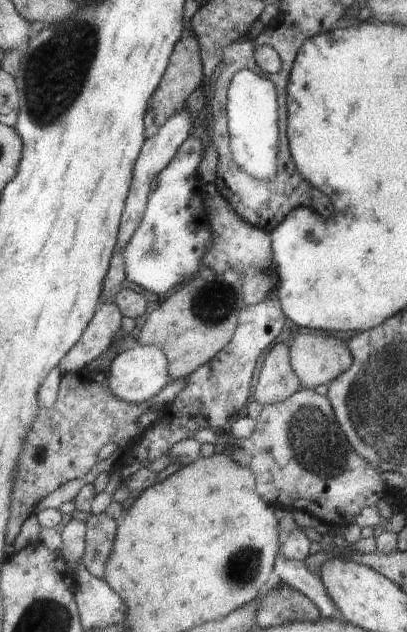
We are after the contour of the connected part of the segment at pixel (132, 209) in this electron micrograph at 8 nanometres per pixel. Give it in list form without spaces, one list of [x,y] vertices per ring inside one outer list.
[[[183,110],[183,113],[176,113],[170,117],[158,130],[149,136],[146,141],[145,147],[139,156],[138,163],[135,164],[134,181],[131,184],[130,193],[127,196],[126,211],[123,212],[122,229],[119,232],[119,241],[117,251],[114,252],[113,259],[111,260],[111,269],[107,273],[106,284],[103,285],[103,295],[107,295],[113,287],[117,287],[119,283],[125,280],[125,261],[123,261],[123,249],[129,243],[133,233],[137,231],[141,225],[141,219],[145,217],[145,210],[149,195],[151,195],[151,183],[163,169],[165,169],[170,161],[175,157],[177,150],[181,144],[193,133],[193,115],[188,110]]]

